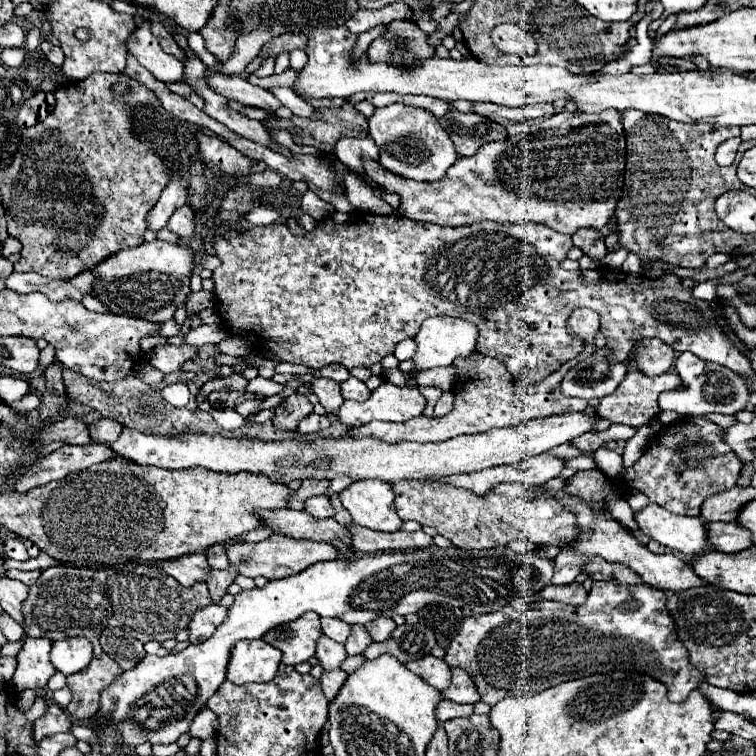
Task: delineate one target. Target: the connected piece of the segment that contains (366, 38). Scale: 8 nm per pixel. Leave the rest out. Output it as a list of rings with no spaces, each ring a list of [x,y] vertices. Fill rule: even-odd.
[[[376,27],[376,29],[366,31],[364,35],[358,35],[358,41],[356,41],[356,45],[354,45],[354,59],[358,61],[358,59],[362,57],[362,53],[366,53],[368,45],[370,45],[376,37],[380,37],[384,31],[386,31],[386,27]]]

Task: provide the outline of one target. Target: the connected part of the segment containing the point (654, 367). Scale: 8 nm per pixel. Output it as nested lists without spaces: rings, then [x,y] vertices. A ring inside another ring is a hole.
[[[642,339],[636,343],[634,365],[648,377],[666,373],[676,359],[676,353],[670,345],[660,339]]]

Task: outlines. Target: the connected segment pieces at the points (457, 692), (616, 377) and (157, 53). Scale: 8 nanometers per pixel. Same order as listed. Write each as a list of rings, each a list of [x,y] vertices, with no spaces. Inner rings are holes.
[[[452,669],[452,683],[446,691],[442,691],[442,697],[454,703],[478,703],[480,701],[472,679],[462,669]]]
[[[594,353],[592,357],[582,359],[564,375],[560,391],[566,397],[600,399],[620,385],[626,371],[628,367],[624,363],[612,363],[604,359],[600,353]]]
[[[144,21],[128,39],[128,51],[144,65],[158,81],[162,83],[178,83],[182,81],[182,61],[174,55],[162,51],[158,39],[150,33],[150,21]]]

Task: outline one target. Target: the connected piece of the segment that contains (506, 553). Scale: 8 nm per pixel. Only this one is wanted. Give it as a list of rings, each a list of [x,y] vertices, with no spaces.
[[[432,545],[428,549],[410,551],[410,553],[364,555],[356,561],[334,559],[328,563],[314,563],[308,569],[304,569],[302,573],[292,575],[288,579],[268,581],[262,589],[254,587],[252,591],[248,591],[248,589],[240,591],[234,599],[234,605],[228,609],[230,615],[220,625],[220,629],[216,629],[212,639],[208,639],[200,645],[188,645],[184,651],[170,653],[166,657],[146,655],[136,665],[136,669],[124,671],[100,693],[100,707],[94,713],[92,721],[98,725],[112,723],[124,743],[122,747],[126,747],[128,751],[136,749],[142,743],[150,743],[150,745],[176,743],[182,733],[190,731],[190,721],[194,719],[194,715],[206,705],[206,701],[216,693],[216,689],[226,679],[226,667],[228,667],[228,661],[232,655],[232,645],[238,643],[240,639],[264,637],[270,629],[284,625],[284,623],[290,623],[290,621],[296,621],[306,611],[314,611],[320,617],[334,617],[334,619],[340,619],[350,625],[364,625],[364,623],[368,623],[376,617],[382,617],[382,615],[394,617],[394,615],[418,613],[428,603],[452,603],[452,607],[460,607],[460,609],[468,607],[472,613],[492,613],[492,611],[508,605],[516,597],[536,595],[544,585],[550,583],[552,563],[554,561],[540,555],[540,551],[518,555],[508,547],[482,549],[482,551],[462,551],[462,549],[440,549],[436,545]]]

